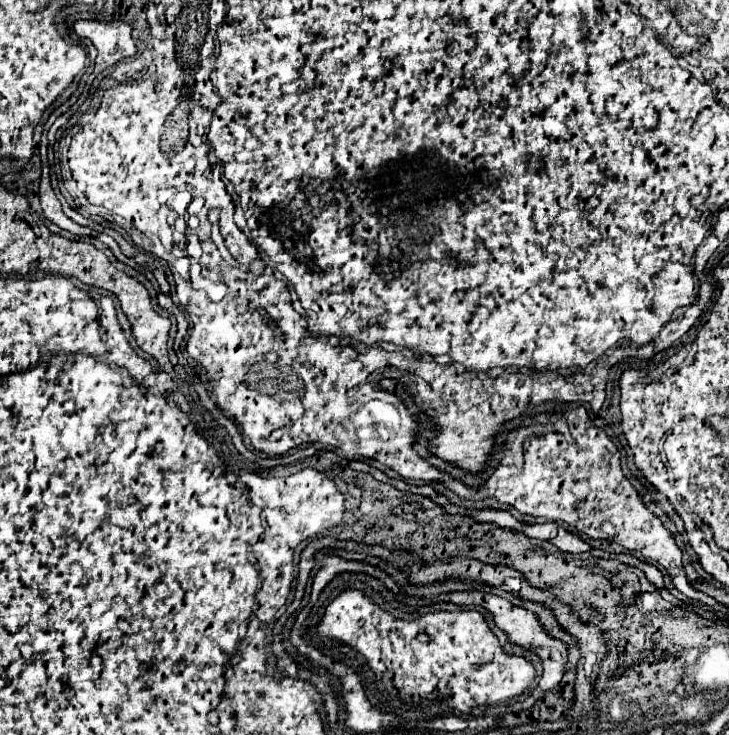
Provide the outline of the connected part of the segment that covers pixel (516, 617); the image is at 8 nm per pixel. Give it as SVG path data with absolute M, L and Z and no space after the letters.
M474 591L474 593L450 593L450 595L439 595L432 598L429 603L445 602L453 603L458 606L480 606L486 609L492 617L494 617L494 623L496 627L500 627L506 635L508 635L508 641L510 643L522 643L526 649L530 649L532 653L536 653L542 661L542 677L540 677L540 683L538 687L534 689L534 693L530 693L528 699L524 701L516 701L516 703L524 703L524 709L532 707L534 701L538 701L538 697L542 697L548 689L560 685L562 677L564 677L564 665L566 665L566 659L568 659L568 651L566 651L566 645L558 639L552 639L546 631L542 631L542 627L538 625L538 619L534 613L522 609L522 607L516 607L512 605L510 601L502 599L502 597L496 597L496 595L490 595L490 593L480 593L480 591Z

